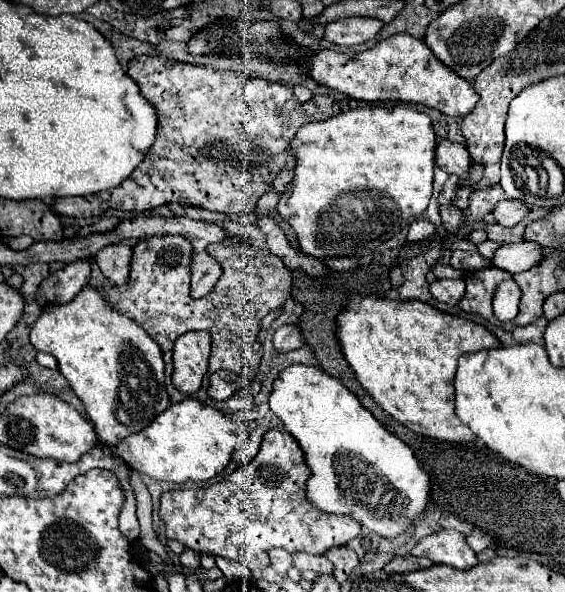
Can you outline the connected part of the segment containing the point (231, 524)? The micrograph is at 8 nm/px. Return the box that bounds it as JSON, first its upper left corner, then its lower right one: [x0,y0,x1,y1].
[161,429,361,571]

